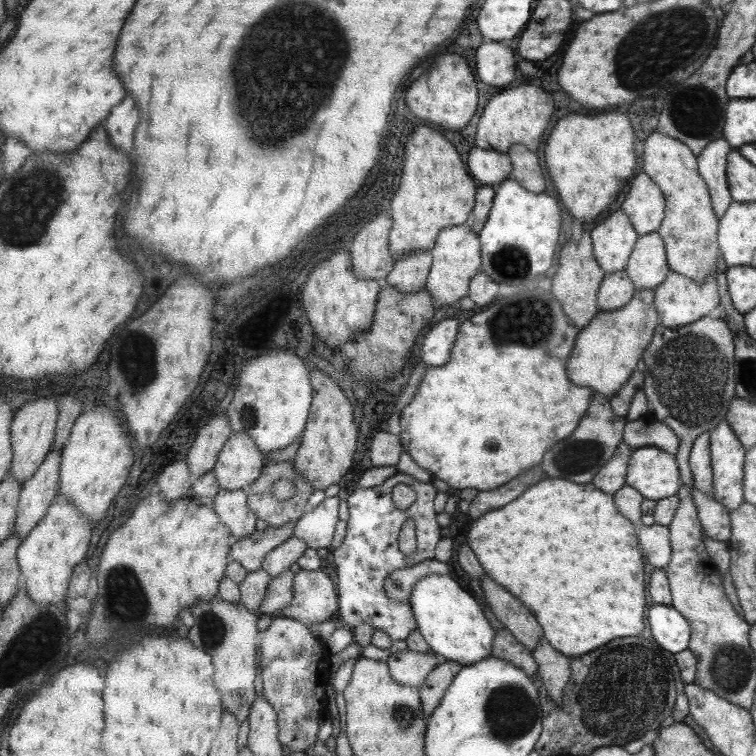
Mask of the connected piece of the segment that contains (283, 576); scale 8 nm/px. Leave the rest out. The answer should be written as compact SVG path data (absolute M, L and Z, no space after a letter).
M290 568L284 569L278 576L272 577L264 597L259 606L262 614L276 614L284 612L293 599L293 582L295 574Z

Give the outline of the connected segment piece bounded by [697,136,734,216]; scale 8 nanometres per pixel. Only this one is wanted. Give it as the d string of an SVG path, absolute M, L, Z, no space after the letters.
M723 136L710 142L697 154L700 173L709 185L709 193L712 195L712 203L718 216L722 216L733 202L728 181L728 158L733 149Z

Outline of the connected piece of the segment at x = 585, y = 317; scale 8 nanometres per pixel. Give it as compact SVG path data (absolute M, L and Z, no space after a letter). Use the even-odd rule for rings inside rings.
M584 232L580 240L570 240L562 252L559 251L558 257L559 268L553 277L551 285L554 298L562 304L562 310L570 322L573 323L578 330L589 324L590 321L600 312L597 304L597 294L600 291L601 283L605 280L605 271L598 266L598 261L594 256L593 242L590 232Z

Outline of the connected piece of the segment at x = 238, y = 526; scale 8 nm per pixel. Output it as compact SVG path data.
M219 489L213 501L221 521L230 527L234 537L241 540L241 537L254 533L257 514L249 506L244 489Z

